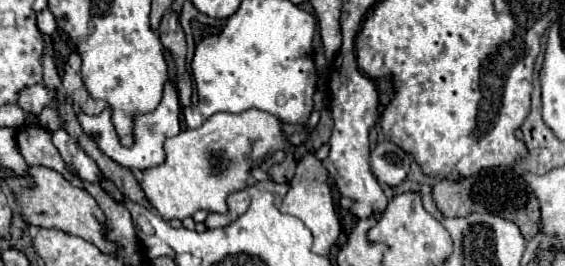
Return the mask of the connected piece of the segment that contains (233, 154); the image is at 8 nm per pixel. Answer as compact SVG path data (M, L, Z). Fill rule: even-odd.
M251 108L241 114L213 114L197 130L183 130L165 140L167 160L165 164L143 172L141 188L163 220L183 220L197 210L225 214L227 194L247 188L255 160L259 166L267 156L289 148L291 144L283 132L283 122L269 112Z

